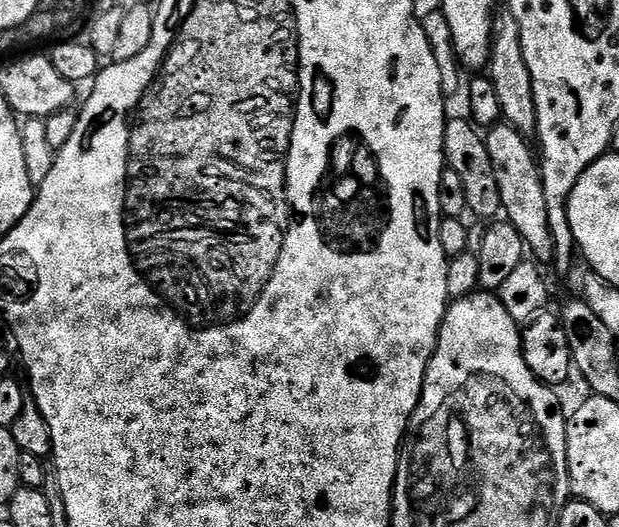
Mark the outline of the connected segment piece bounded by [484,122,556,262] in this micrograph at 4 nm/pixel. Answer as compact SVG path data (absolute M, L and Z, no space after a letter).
M503 122L487 129L484 136L486 150L490 150L490 162L494 162L494 175L498 181L498 190L502 193L502 216L522 234L524 247L532 252L537 261L551 261L556 247L550 234L550 221L546 210L546 190L542 190L540 160L530 145L529 137L518 129Z

